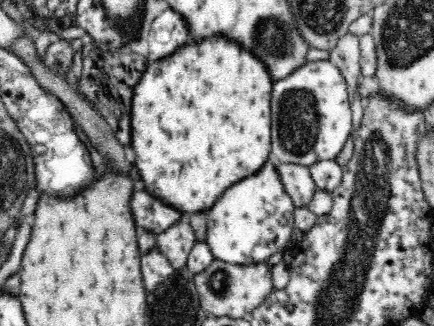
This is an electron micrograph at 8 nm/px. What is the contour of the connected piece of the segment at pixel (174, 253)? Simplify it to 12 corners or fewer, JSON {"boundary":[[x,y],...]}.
{"boundary":[[187,218],[157,235],[175,270],[187,264],[197,238]]}

